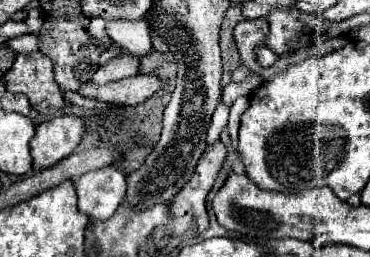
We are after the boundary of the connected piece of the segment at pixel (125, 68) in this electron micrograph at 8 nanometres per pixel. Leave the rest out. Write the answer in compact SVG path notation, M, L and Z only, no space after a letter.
M123 52L119 54L117 58L111 58L107 64L103 64L95 74L93 74L93 82L101 82L101 84L107 84L107 82L113 82L113 80L119 80L119 78L127 78L127 76L135 76L139 72L139 66L141 66L141 58L139 56L133 56L129 52Z

